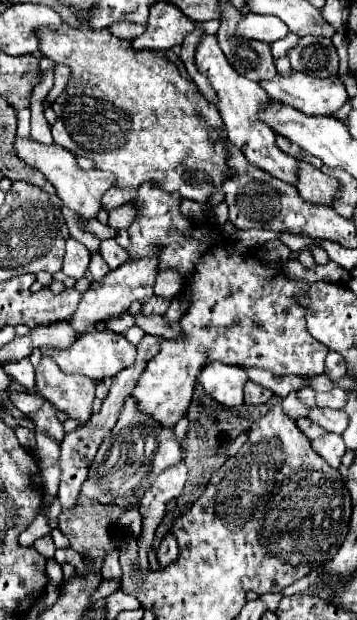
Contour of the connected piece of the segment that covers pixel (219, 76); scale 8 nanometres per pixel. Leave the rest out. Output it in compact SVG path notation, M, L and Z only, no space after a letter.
M207 32L201 34L201 42L195 52L195 64L197 64L197 70L209 78L211 86L215 88L215 92L219 96L219 112L221 112L221 118L225 122L231 142L235 142L235 146L245 154L245 158L253 166L269 172L271 176L275 176L283 182L295 184L295 162L297 160L291 158L289 154L281 152L275 144L275 132L271 130L271 126L265 122L259 122L259 112L265 110L267 104L271 102L271 98L267 98L267 92L257 82L239 76L235 72L235 68L227 62L215 36L211 36Z

